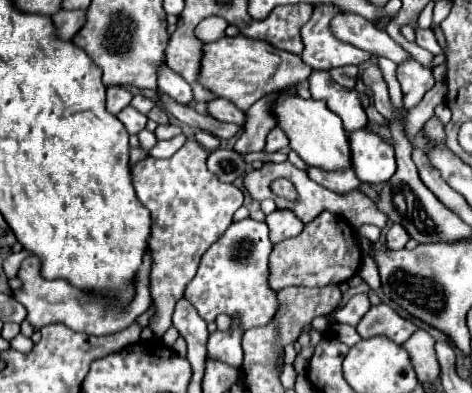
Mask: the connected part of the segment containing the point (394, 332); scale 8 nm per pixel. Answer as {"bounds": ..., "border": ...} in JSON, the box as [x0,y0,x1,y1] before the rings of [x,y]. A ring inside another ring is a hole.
{"bounds":[358,305,418,343],"border":[[[372,305],[370,311],[358,323],[358,333],[362,339],[370,339],[376,335],[384,335],[394,343],[404,343],[418,327],[406,319],[402,319],[388,305]]]}

